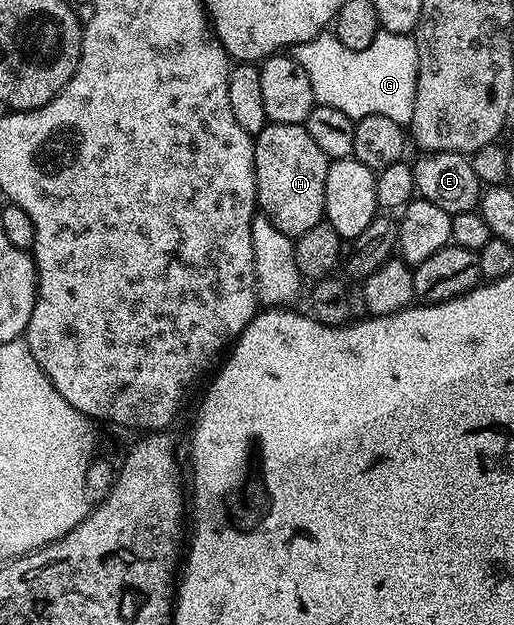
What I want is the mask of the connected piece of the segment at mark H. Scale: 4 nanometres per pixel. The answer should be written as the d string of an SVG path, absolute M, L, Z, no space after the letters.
M271 123L254 138L257 206L279 229L296 237L307 233L311 225L325 219L325 182L331 160L315 145L307 128L299 123Z

